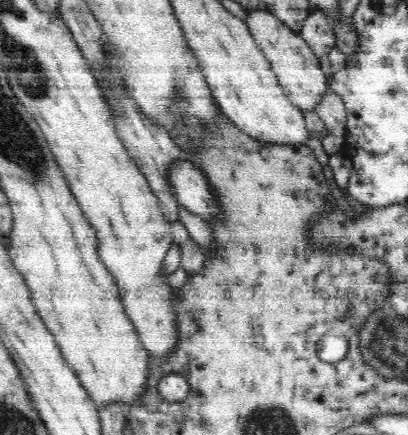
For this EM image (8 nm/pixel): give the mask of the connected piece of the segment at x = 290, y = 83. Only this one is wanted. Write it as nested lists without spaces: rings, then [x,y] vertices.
[[[260,10],[248,13],[245,24],[258,48],[268,59],[283,94],[300,110],[314,112],[320,98],[324,98],[329,92],[329,82],[328,76],[321,68],[319,58],[312,52],[304,38],[284,25],[276,16]]]

